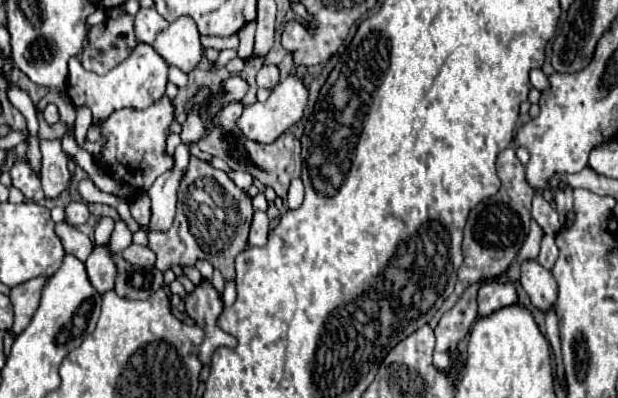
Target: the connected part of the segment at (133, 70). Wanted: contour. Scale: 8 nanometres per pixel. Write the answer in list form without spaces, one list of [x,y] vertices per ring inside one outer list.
[[[138,43],[130,57],[114,67],[106,75],[96,75],[86,71],[78,57],[72,57],[68,63],[68,95],[74,107],[88,105],[94,119],[108,119],[118,107],[148,107],[164,95],[168,81],[168,63],[154,51],[150,45]]]

